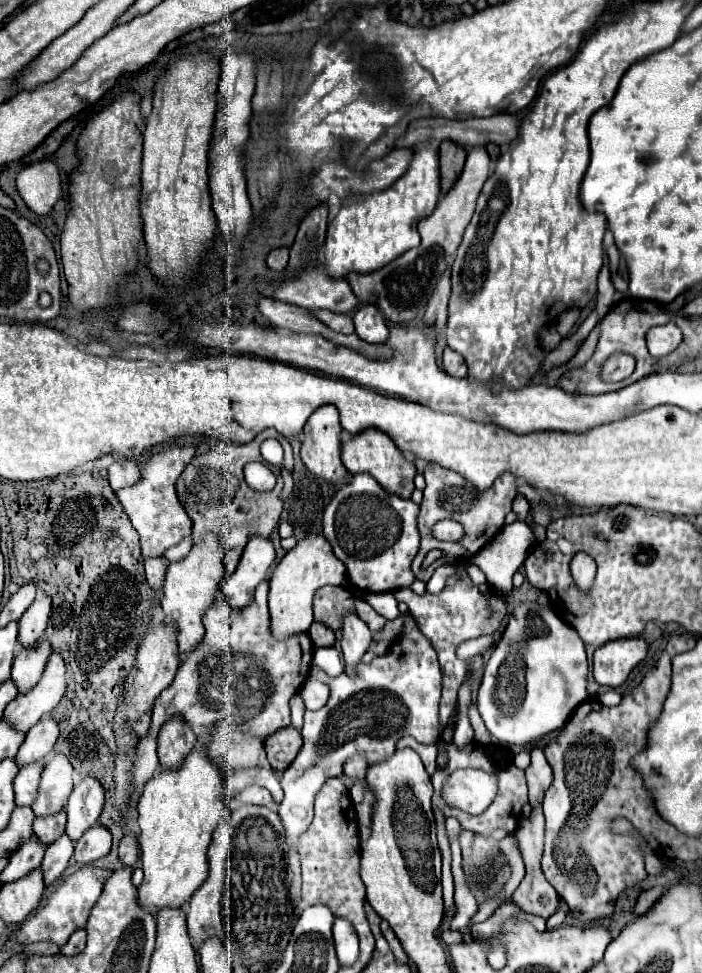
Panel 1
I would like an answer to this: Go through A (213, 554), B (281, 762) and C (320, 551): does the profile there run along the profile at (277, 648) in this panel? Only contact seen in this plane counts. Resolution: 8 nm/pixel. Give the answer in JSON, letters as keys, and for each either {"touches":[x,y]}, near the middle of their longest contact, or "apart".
{"A":{"touches":[203,634]},"B":{"touches":[276,731]},"C":{"touches":[269,615]}}

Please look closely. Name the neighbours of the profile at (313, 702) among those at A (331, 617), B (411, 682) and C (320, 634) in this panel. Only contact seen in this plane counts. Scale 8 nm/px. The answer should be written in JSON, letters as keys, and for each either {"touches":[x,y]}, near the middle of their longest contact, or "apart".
{"A":"apart","B":{"touches":[329,692]},"C":"apart"}

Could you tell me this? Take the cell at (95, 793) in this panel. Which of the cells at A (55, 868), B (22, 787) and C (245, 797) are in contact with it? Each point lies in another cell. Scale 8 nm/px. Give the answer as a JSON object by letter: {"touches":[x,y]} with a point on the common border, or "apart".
{"A":{"touches":[69,838]},"B":"apart","C":"apart"}

